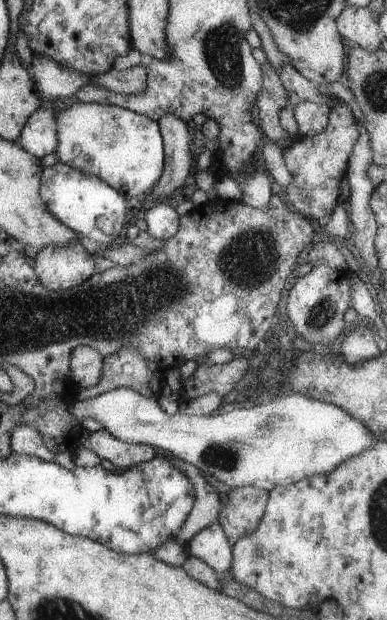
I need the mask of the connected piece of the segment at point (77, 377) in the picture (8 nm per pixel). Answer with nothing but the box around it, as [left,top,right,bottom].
[70,344,104,388]

